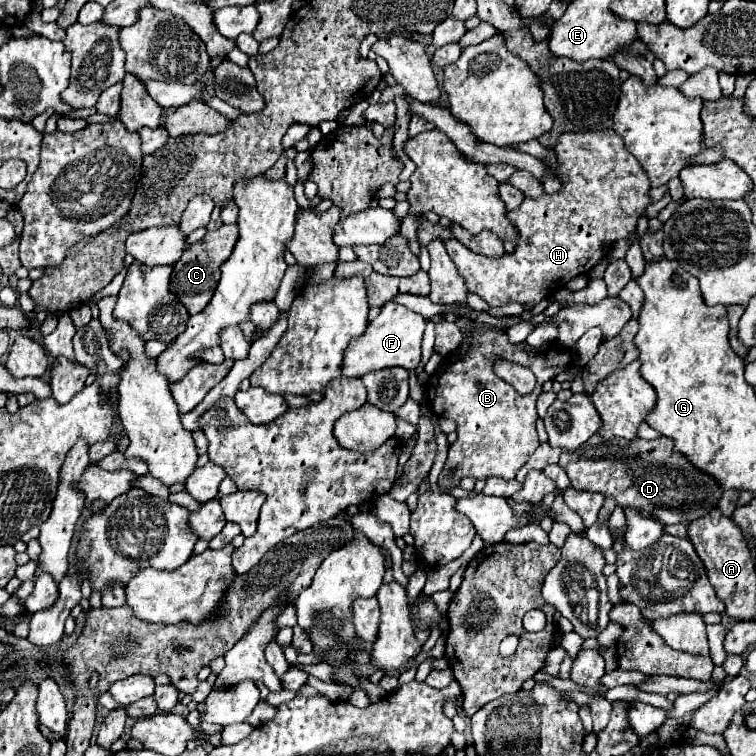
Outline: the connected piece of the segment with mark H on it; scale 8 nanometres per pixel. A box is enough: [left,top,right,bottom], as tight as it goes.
[445,129,651,307]

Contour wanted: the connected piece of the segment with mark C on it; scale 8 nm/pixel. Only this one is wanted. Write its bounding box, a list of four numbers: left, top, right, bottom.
[169,225,239,315]

